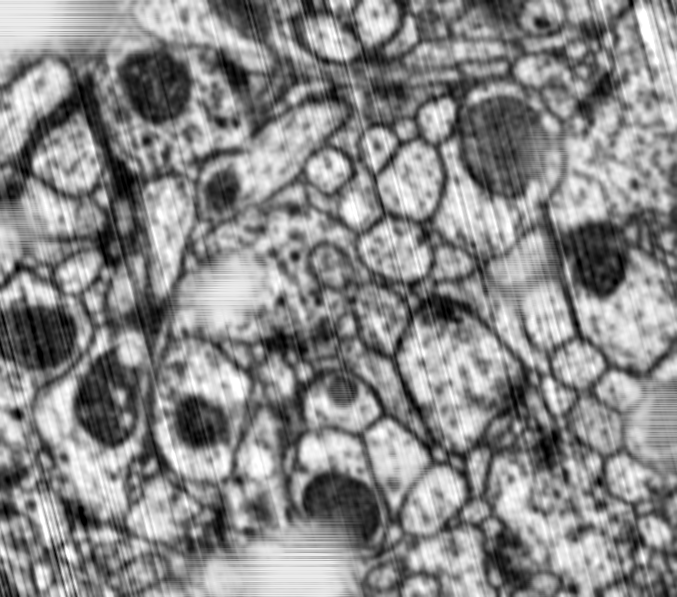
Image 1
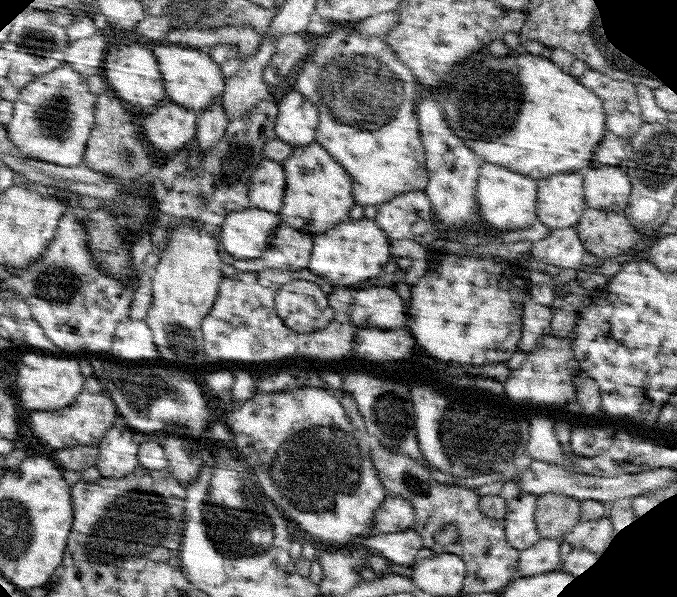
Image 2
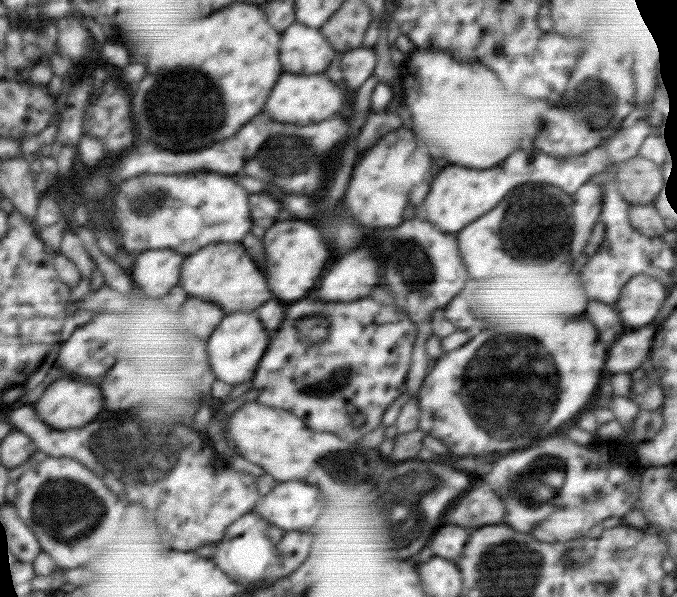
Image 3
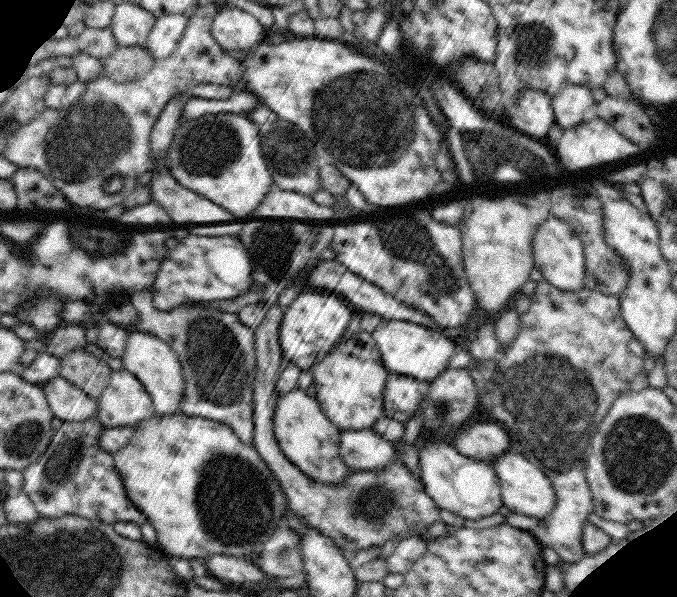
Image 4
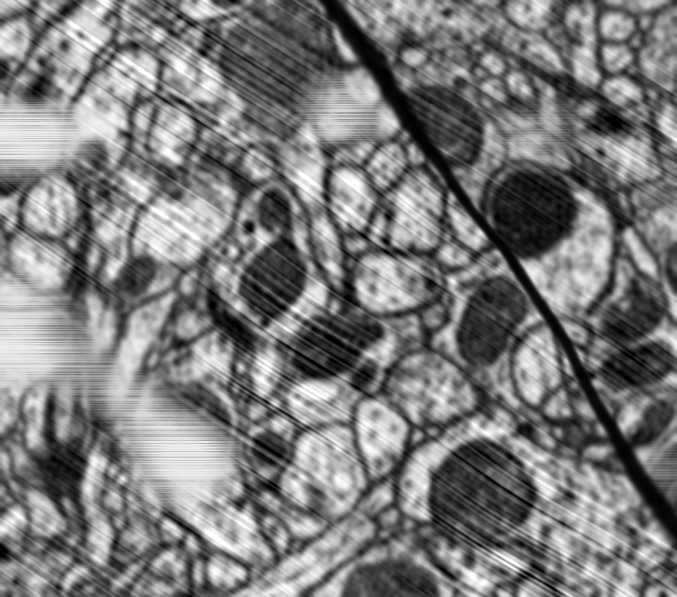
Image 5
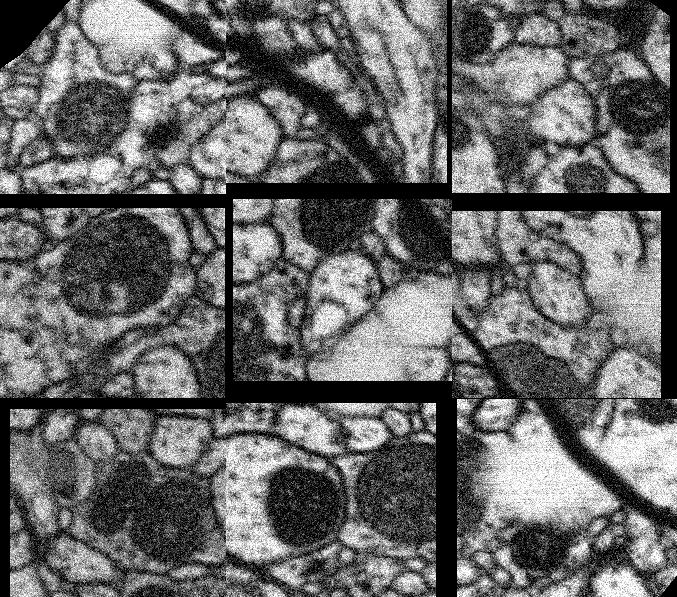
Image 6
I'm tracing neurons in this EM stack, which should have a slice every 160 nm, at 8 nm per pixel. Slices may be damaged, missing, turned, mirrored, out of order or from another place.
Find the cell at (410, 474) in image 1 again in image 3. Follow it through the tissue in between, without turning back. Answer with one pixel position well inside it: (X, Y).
(458, 196)

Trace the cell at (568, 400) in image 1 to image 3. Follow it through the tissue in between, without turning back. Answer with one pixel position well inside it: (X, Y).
(357, 64)

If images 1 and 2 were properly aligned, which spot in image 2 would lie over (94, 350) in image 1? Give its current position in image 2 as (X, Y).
(193, 484)

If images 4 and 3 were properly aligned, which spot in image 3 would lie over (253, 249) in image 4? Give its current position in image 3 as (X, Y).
(405, 233)

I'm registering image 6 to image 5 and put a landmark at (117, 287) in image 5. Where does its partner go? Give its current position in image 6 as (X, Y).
(463, 134)

